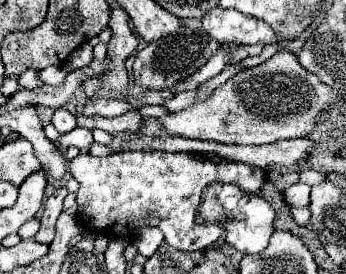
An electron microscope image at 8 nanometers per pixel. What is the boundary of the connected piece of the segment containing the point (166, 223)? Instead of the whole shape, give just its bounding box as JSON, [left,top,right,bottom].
[70,150,266,252]

